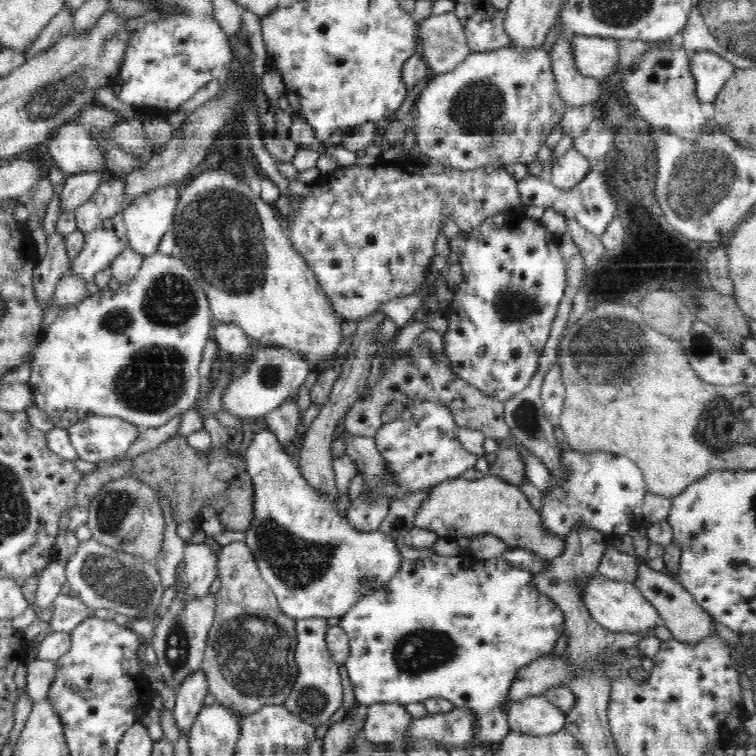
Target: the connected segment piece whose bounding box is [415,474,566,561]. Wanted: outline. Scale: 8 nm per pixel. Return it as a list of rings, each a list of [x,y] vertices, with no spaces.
[[[489,474],[481,480],[451,480],[443,483],[420,504],[415,527],[436,531],[440,538],[450,541],[462,536],[473,538],[490,533],[501,538],[508,548],[524,548],[548,561],[559,557],[566,547],[565,540],[559,540],[542,529],[538,510],[531,506],[520,487]]]

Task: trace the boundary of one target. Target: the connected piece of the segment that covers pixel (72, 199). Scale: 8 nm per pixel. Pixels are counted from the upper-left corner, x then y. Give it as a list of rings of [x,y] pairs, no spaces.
[[[86,171],[75,175],[68,175],[60,192],[60,206],[63,212],[72,212],[84,204],[102,184],[102,173]]]

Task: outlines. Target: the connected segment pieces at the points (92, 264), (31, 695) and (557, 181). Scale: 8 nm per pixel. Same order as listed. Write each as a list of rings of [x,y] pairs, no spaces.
[[[123,213],[103,220],[90,234],[85,235],[84,248],[69,262],[68,271],[80,280],[90,282],[97,272],[129,247]]]
[[[33,659],[26,664],[26,690],[28,698],[36,703],[46,697],[56,672],[54,660]]]
[[[569,149],[551,168],[551,183],[562,190],[574,188],[590,171],[593,161]]]

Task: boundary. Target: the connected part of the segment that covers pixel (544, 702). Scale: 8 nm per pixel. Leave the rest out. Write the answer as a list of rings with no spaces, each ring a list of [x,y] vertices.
[[[544,695],[527,697],[509,708],[511,731],[544,736],[556,734],[565,727],[565,714]]]

